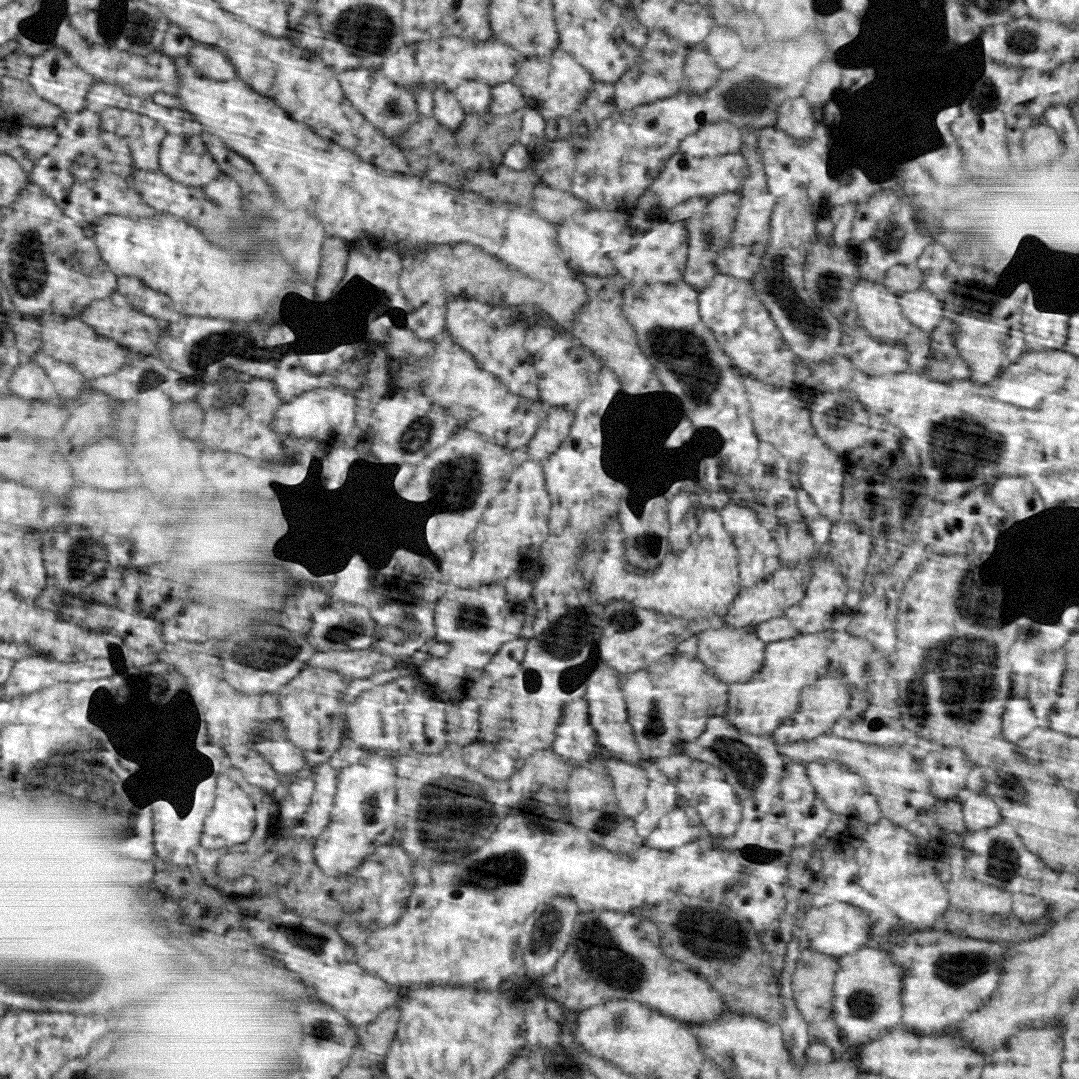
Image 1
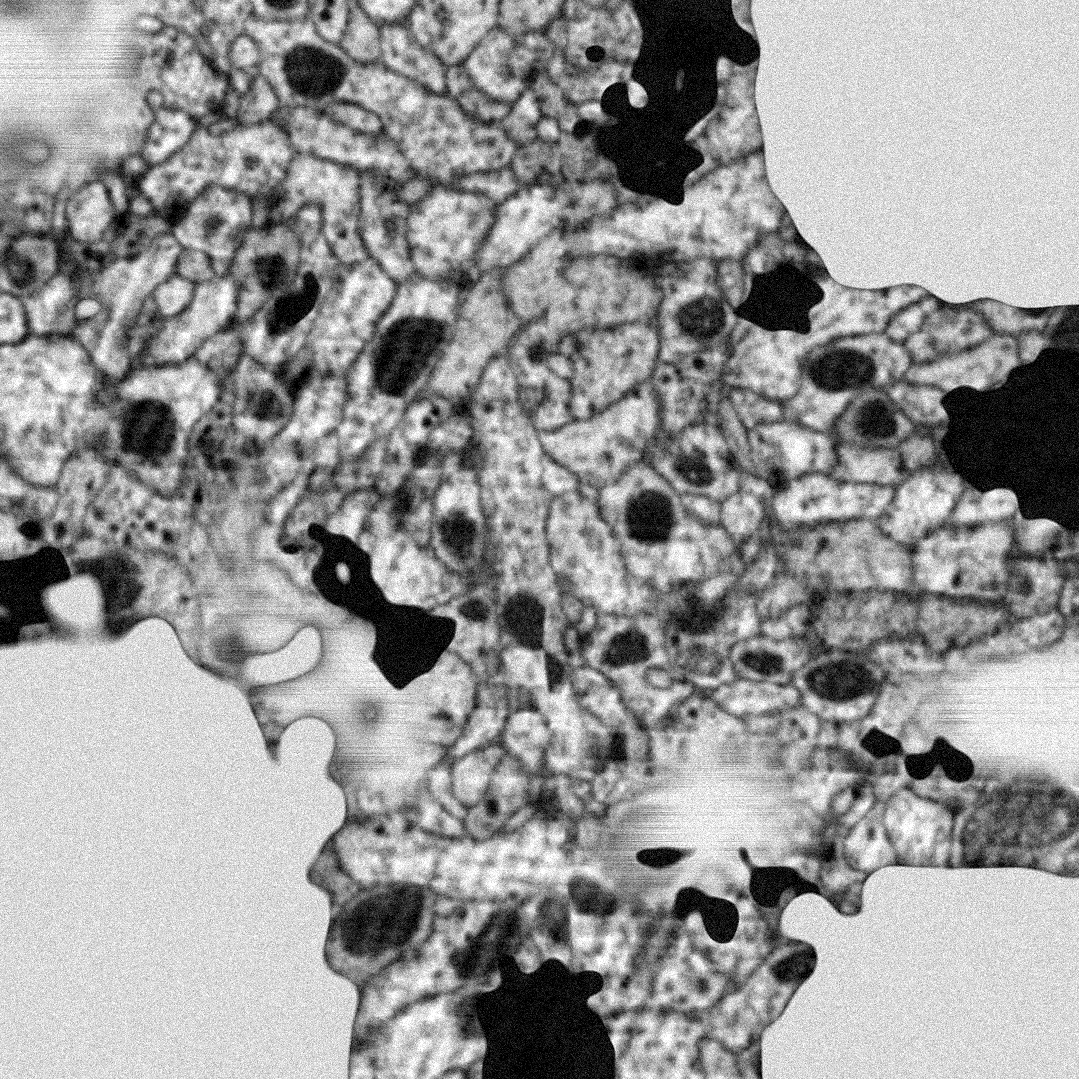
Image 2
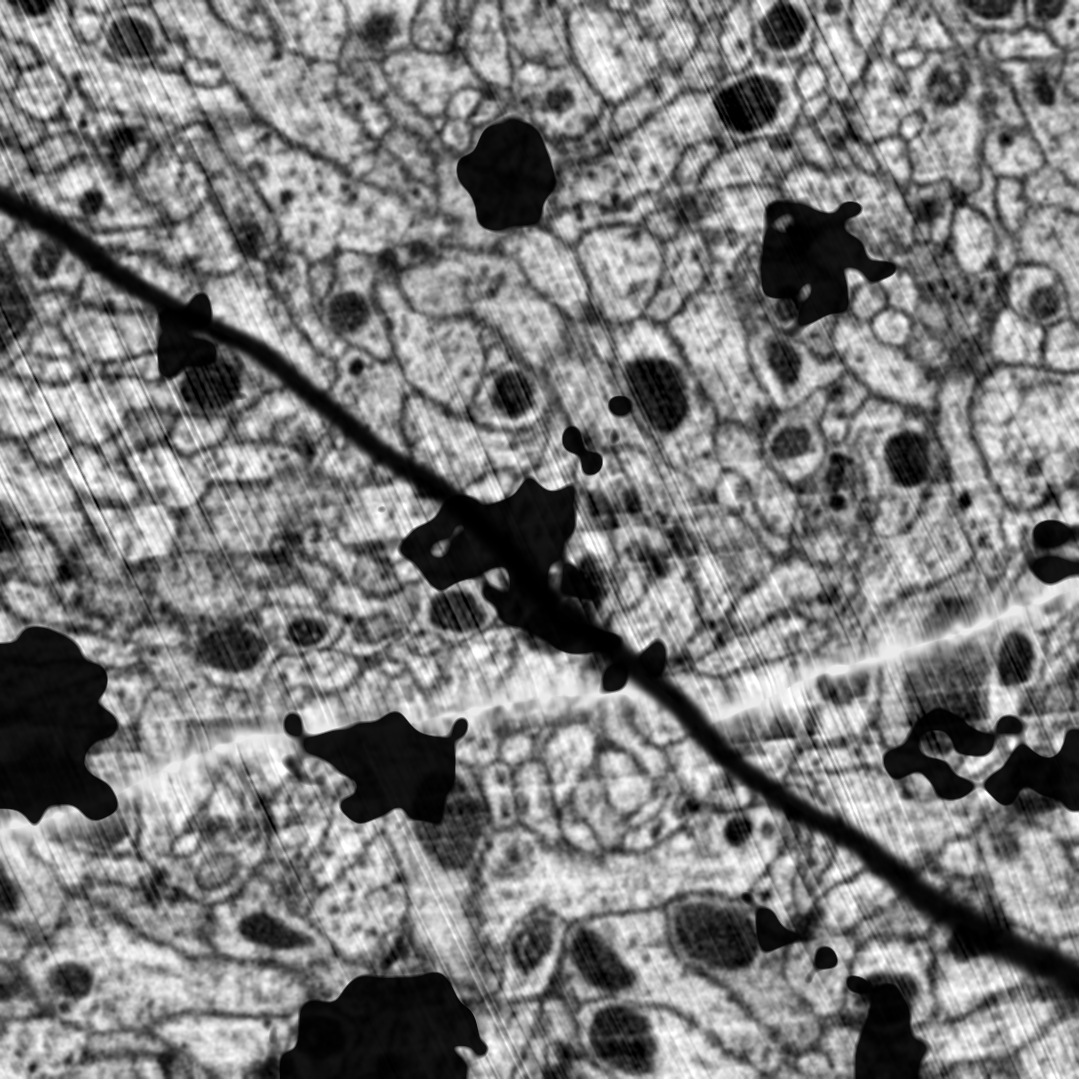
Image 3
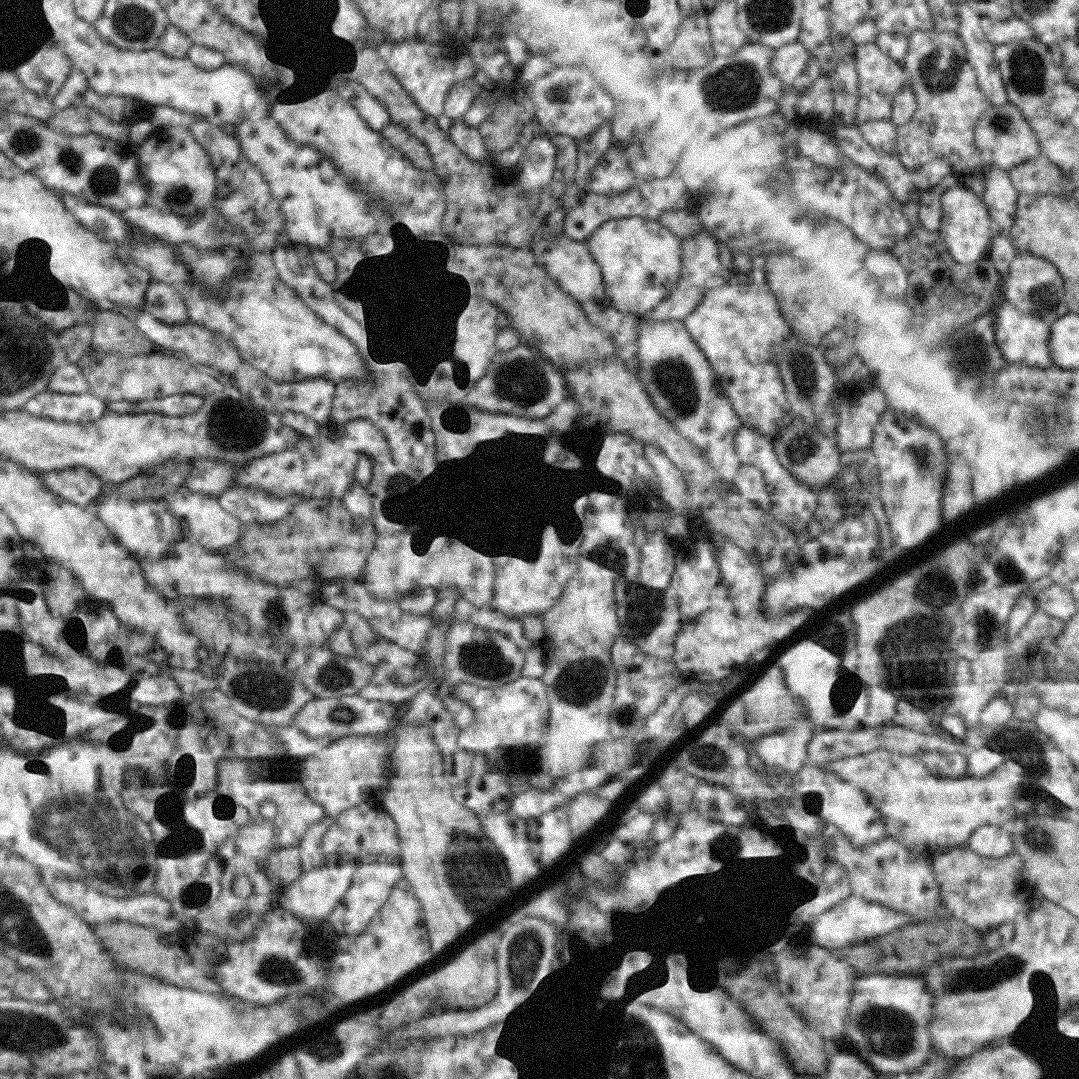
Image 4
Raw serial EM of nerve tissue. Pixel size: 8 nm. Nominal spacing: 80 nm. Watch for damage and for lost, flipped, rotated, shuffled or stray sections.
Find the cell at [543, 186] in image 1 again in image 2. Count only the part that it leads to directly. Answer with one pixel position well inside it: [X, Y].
[500, 184]

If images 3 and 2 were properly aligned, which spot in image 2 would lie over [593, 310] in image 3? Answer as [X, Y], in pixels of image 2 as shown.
[467, 275]

